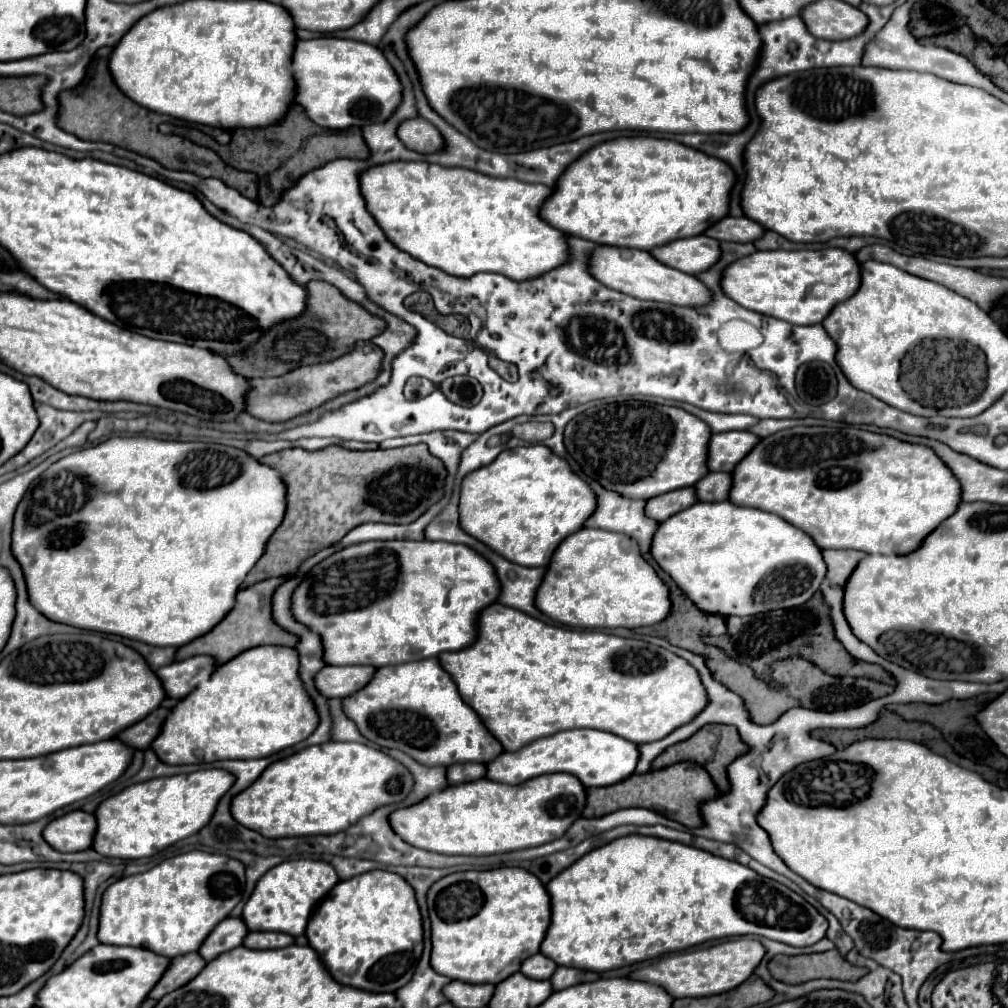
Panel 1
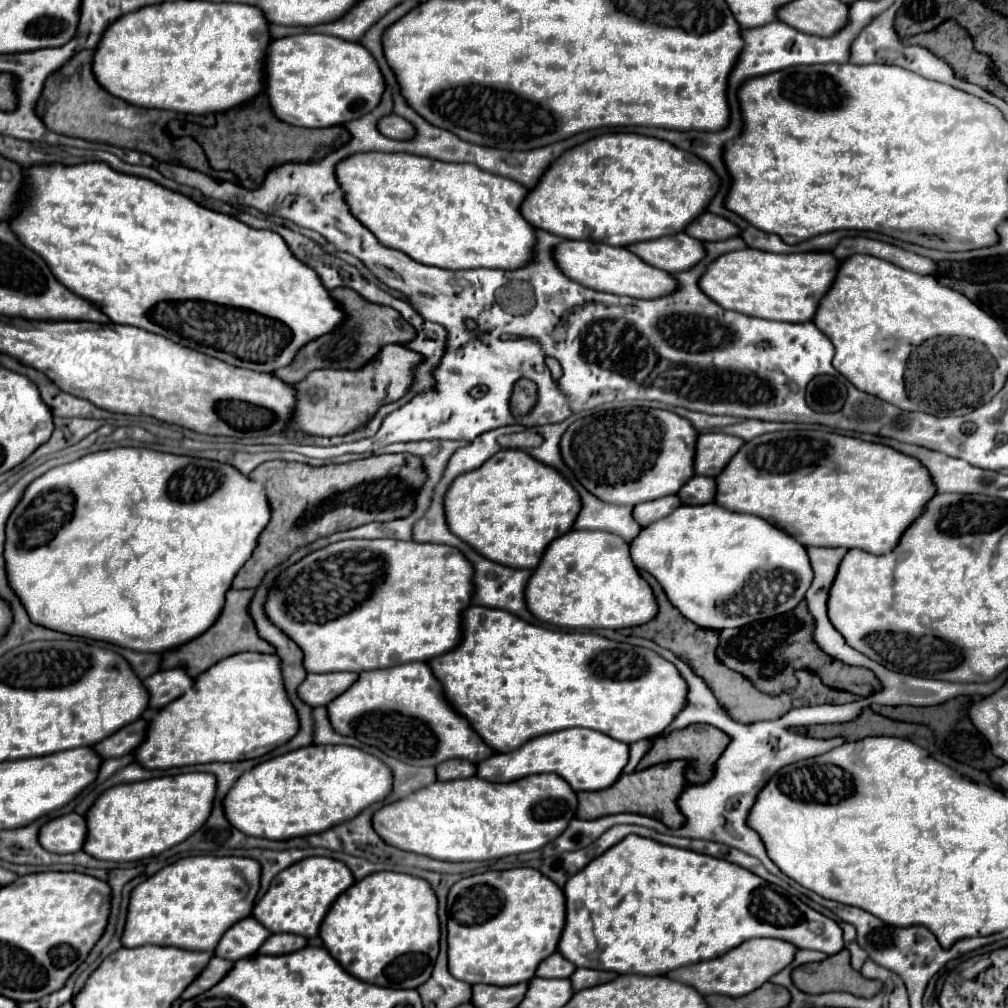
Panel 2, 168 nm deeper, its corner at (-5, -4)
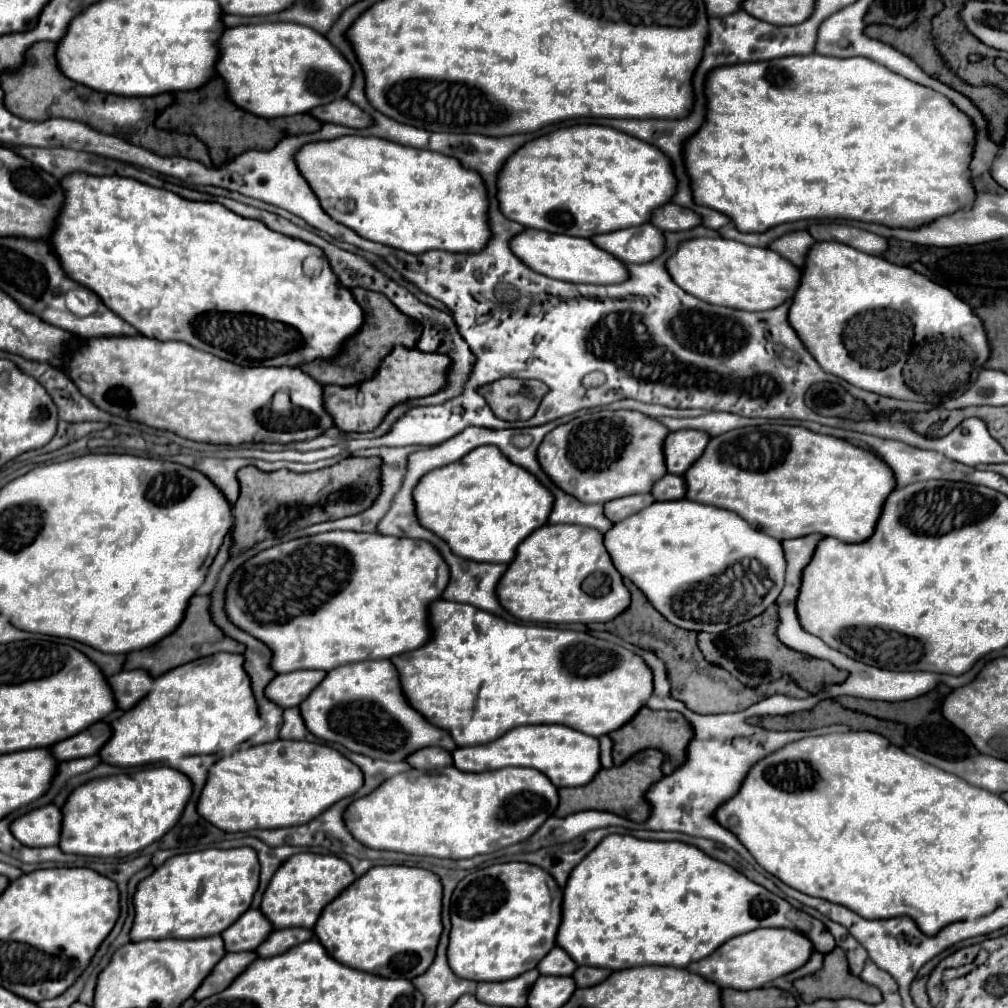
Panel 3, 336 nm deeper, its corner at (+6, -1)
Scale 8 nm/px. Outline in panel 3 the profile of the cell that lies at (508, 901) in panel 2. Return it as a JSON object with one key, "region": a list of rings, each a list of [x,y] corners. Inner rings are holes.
{"region":[[[499,863],[485,869],[475,869],[463,877],[453,891],[451,909],[451,933],[447,959],[455,975],[476,982],[500,982],[513,979],[533,969],[555,947],[557,927],[561,923],[563,893],[555,879],[541,867],[529,863]]]}

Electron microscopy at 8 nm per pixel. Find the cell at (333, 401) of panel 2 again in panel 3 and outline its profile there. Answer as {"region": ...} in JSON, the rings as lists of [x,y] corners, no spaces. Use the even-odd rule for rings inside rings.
{"region":[[[393,347],[381,361],[377,373],[359,385],[339,387],[323,385],[323,405],[333,417],[333,423],[341,431],[373,431],[385,413],[405,399],[425,397],[439,391],[445,385],[445,369],[449,367],[449,357],[439,353],[423,353],[419,349]]]}

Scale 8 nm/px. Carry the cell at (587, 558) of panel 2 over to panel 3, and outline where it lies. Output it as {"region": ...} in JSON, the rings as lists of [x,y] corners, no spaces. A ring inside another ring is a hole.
{"region":[[[543,525],[535,529],[517,549],[517,557],[499,581],[497,595],[501,605],[517,619],[531,623],[595,623],[611,621],[631,605],[631,593],[623,577],[611,563],[603,545],[603,533],[581,525]]]}

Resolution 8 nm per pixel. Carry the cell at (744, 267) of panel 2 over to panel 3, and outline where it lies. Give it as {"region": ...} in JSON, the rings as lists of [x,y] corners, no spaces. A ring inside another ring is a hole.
{"region":[[[723,237],[685,241],[667,261],[667,269],[673,281],[693,297],[711,305],[743,311],[769,311],[783,305],[795,295],[803,275],[803,269],[795,267],[773,249],[749,247]]]}

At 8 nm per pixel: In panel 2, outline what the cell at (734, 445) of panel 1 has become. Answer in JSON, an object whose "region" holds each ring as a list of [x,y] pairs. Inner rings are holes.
{"region":[[[700,434],[694,448],[694,474],[716,477],[718,470],[722,470],[722,466],[726,466],[734,452],[738,452],[738,446],[742,446],[742,440],[730,434]]]}

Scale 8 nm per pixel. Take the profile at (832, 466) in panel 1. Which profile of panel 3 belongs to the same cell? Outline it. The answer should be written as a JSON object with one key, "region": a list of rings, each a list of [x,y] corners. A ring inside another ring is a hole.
{"region":[[[791,425],[743,427],[713,437],[699,461],[687,471],[685,481],[687,499],[731,509],[751,527],[779,541],[819,533],[845,543],[863,543],[873,535],[875,523],[879,521],[879,511],[883,511],[883,499],[887,499],[887,495],[891,495],[895,489],[891,467],[887,467],[881,457],[845,439],[819,435],[807,431],[805,427]]]}

